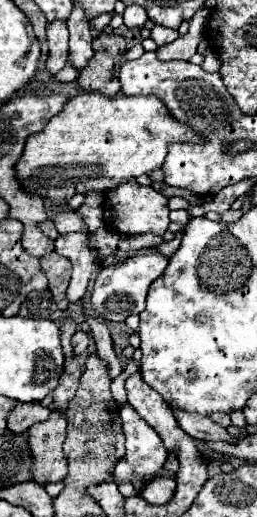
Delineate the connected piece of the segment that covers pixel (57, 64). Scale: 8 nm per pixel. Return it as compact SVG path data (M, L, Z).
M52 20L48 22L46 32L48 32L48 48L50 48L46 70L56 74L64 68L68 60L68 24L66 20Z

